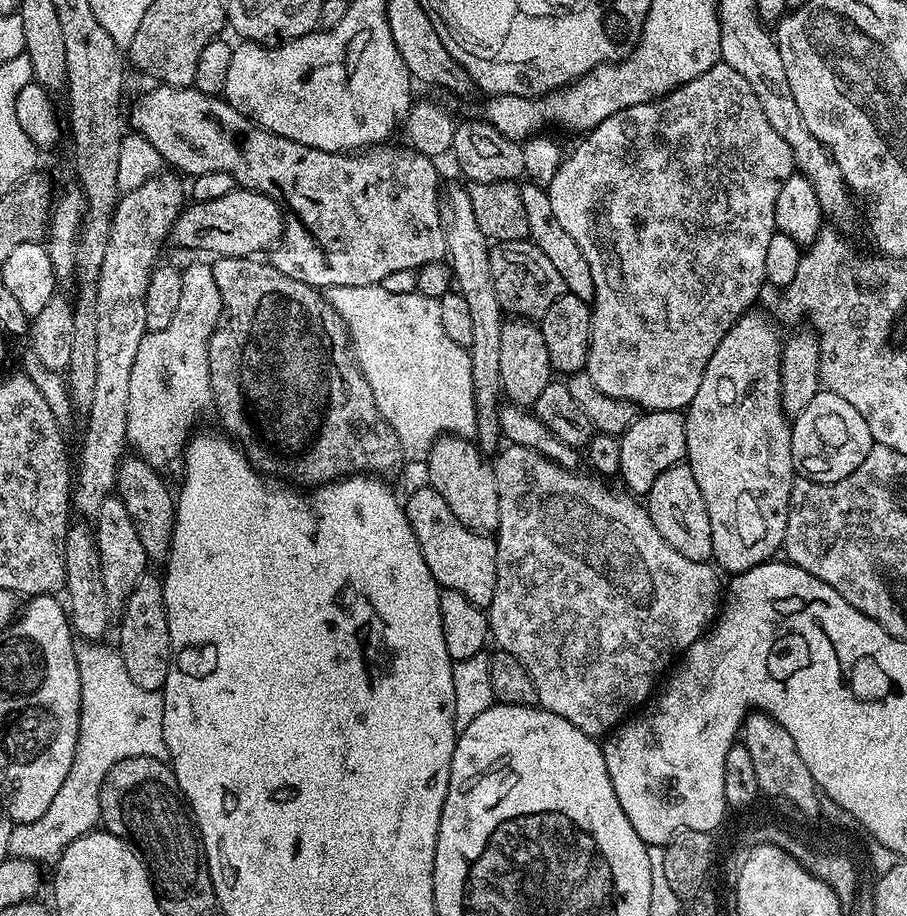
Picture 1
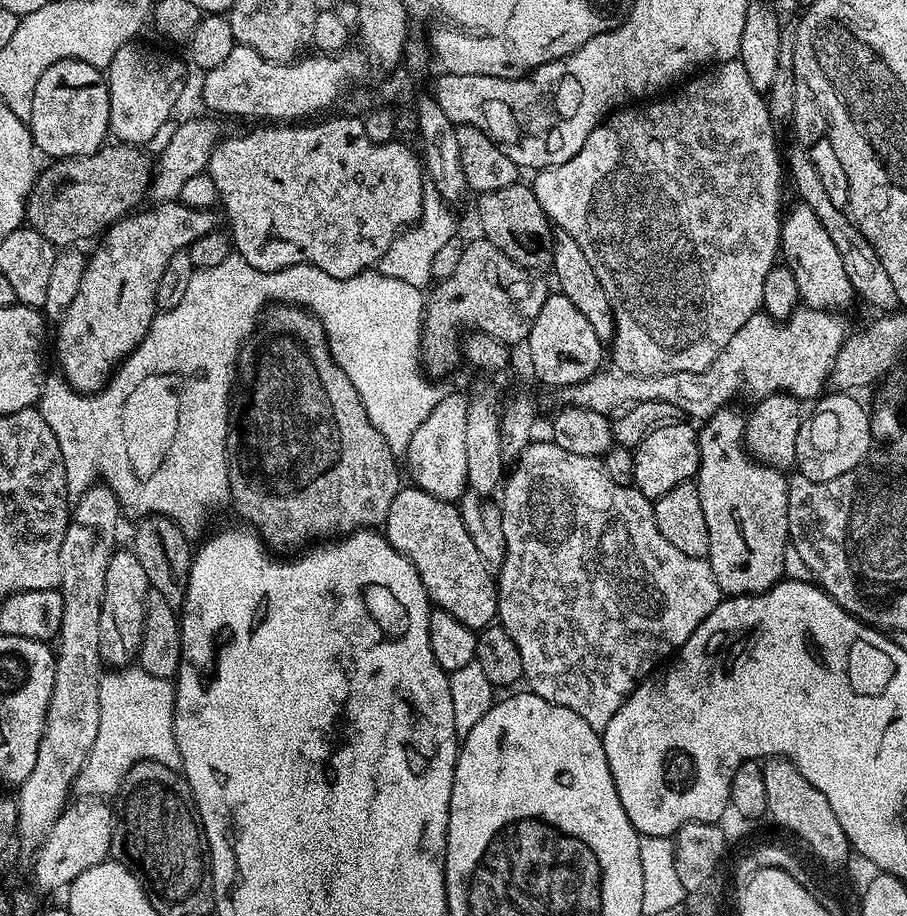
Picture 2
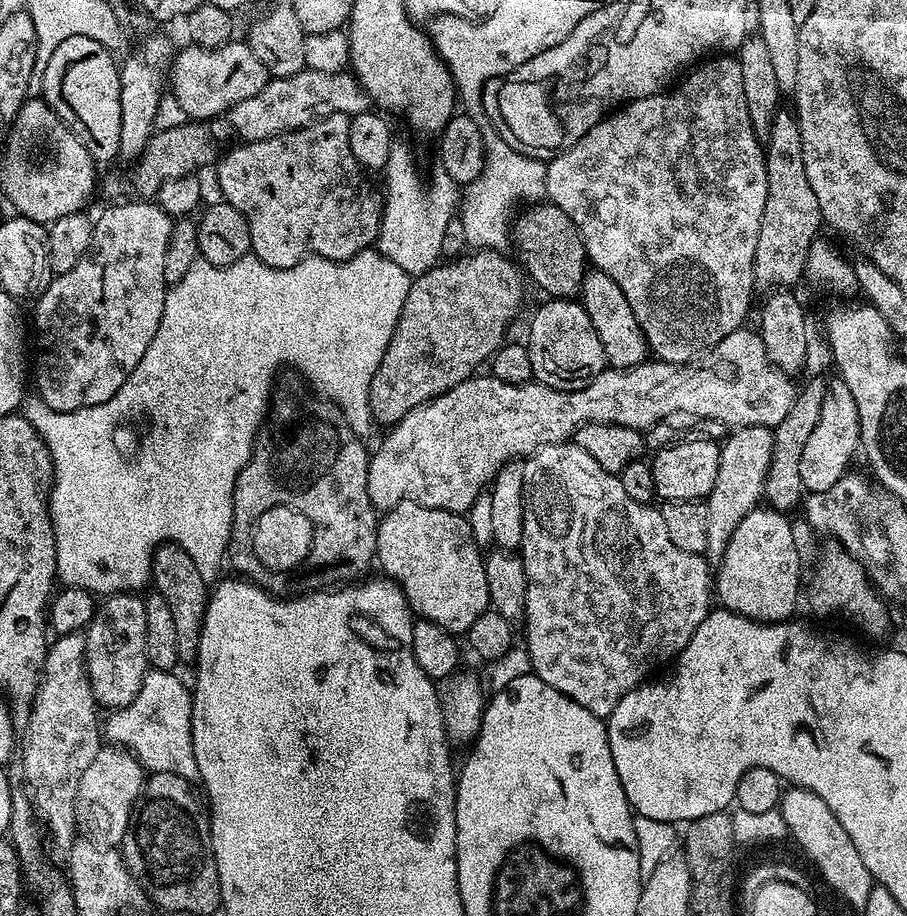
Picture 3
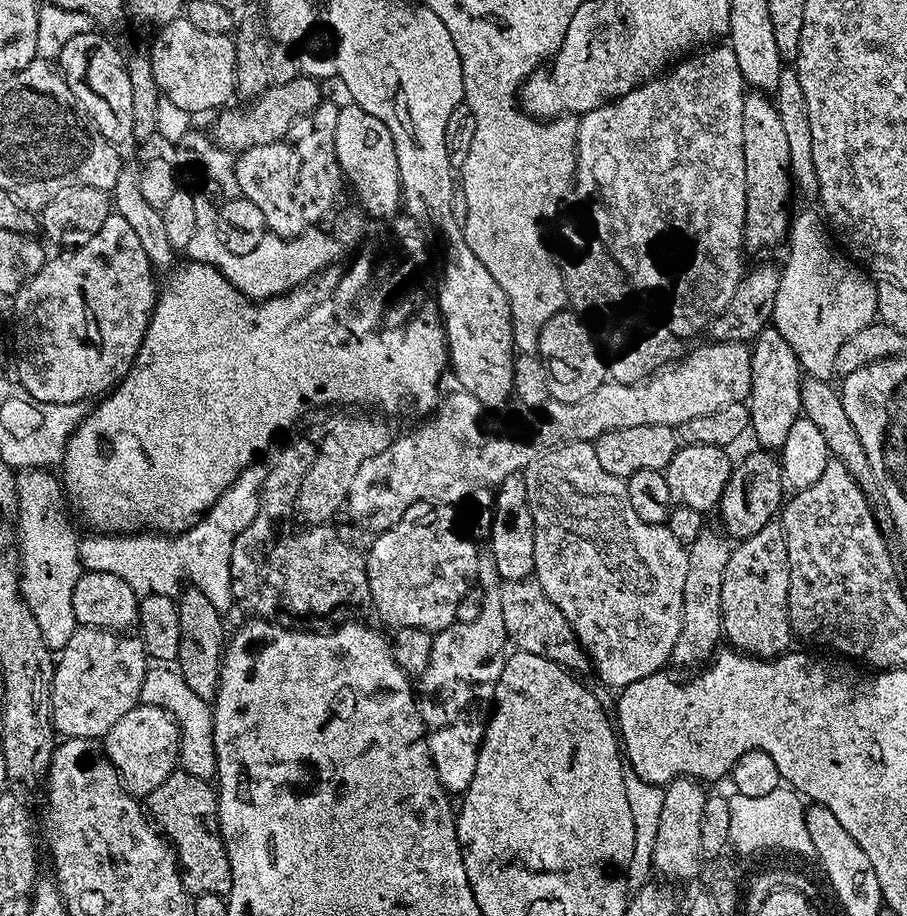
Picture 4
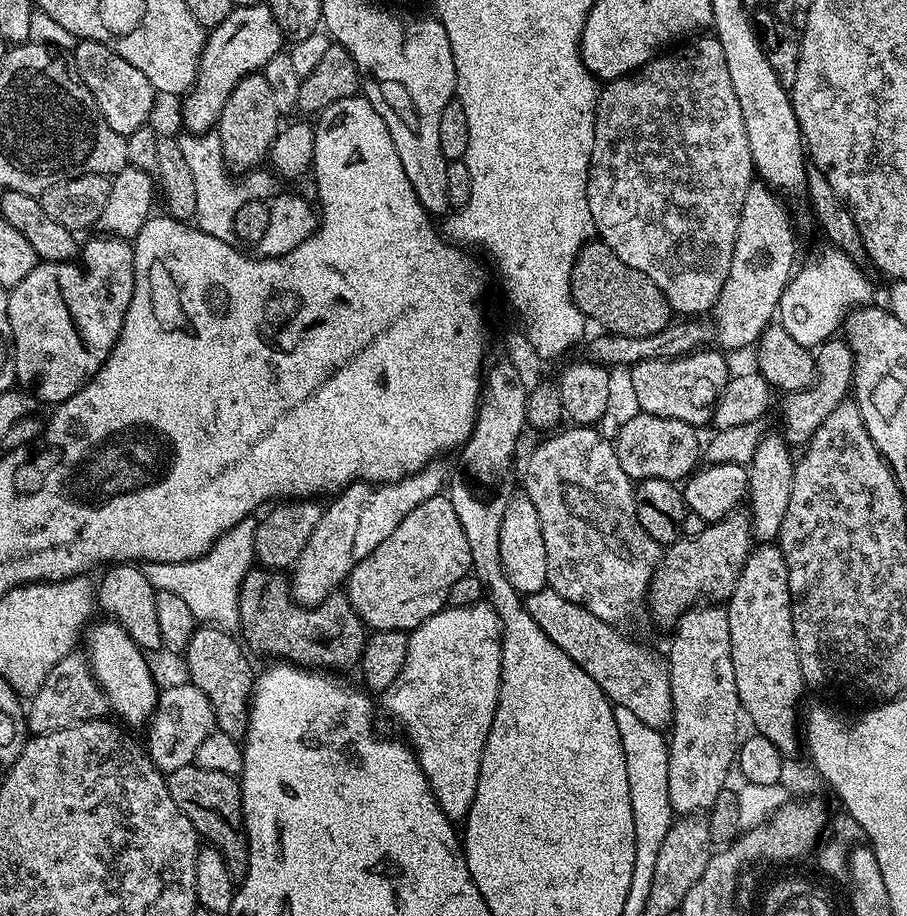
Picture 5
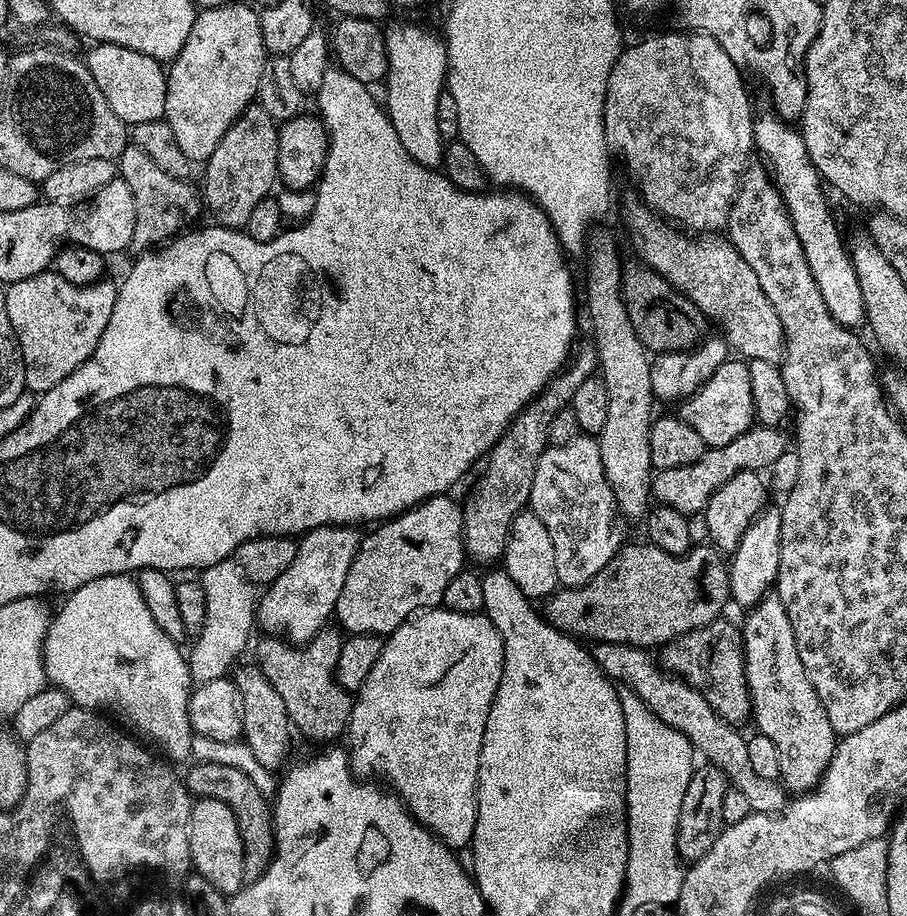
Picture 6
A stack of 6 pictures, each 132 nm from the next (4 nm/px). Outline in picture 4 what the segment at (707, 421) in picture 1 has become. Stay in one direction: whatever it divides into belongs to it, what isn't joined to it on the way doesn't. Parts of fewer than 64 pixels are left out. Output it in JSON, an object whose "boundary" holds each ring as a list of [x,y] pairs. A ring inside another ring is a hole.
{"boundary":[[[773,522],[762,526],[758,534],[739,541],[726,562],[726,578],[722,578],[722,633],[733,649],[746,656],[755,656],[758,660],[775,660],[783,657],[793,647],[794,633],[788,617],[788,599],[790,598],[790,558],[786,550],[784,525]]]}

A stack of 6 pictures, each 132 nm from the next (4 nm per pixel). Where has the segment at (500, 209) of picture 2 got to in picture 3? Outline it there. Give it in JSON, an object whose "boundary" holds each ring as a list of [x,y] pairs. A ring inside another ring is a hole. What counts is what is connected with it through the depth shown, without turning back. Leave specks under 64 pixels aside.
{"boundary":[[[536,202],[525,207],[515,217],[510,229],[510,240],[513,245],[516,243],[515,259],[519,267],[531,283],[533,280],[542,291],[548,292],[544,294],[552,298],[572,298],[579,293],[584,274],[590,268],[588,251],[584,249],[574,222],[566,218],[565,212],[557,204]]]}

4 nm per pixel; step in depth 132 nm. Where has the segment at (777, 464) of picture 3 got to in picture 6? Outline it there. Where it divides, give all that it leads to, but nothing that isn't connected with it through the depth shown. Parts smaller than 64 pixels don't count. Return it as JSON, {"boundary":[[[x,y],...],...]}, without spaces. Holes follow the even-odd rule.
{"boundary":[[[647,542],[625,543],[616,557],[602,566],[602,570],[598,570],[598,574],[594,574],[594,578],[590,578],[586,584],[579,584],[577,588],[557,587],[543,601],[542,615],[558,631],[584,642],[632,644],[635,648],[652,650],[717,619],[723,613],[720,611],[724,603],[727,605],[729,600],[728,566],[725,557],[715,547],[693,546],[686,554],[675,556]]]}

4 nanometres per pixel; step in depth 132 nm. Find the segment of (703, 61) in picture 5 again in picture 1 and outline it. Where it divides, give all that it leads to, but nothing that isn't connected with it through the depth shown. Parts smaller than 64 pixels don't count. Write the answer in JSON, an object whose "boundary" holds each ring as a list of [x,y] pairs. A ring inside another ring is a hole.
{"boundary":[[[723,62],[659,100],[630,106],[606,118],[581,140],[584,141],[572,153],[568,152],[563,157],[546,187],[550,207],[554,209],[562,230],[578,242],[578,250],[582,250],[582,258],[586,258],[590,275],[594,277],[596,298],[590,304],[592,329],[586,371],[593,386],[610,398],[634,404],[640,410],[680,412],[687,409],[694,394],[698,394],[698,382],[702,382],[706,362],[710,362],[710,356],[718,350],[718,342],[722,342],[734,322],[738,322],[738,318],[755,305],[752,303],[759,298],[760,287],[765,287],[766,246],[770,246],[770,238],[777,232],[774,206],[778,202],[778,190],[782,190],[782,182],[786,182],[786,178],[794,175],[792,148],[786,146],[786,142],[782,142],[782,137],[774,131],[774,126],[766,122],[766,114],[762,114],[762,106],[758,106],[758,98],[754,98],[750,82],[746,82],[738,70],[730,70],[730,66]]]}

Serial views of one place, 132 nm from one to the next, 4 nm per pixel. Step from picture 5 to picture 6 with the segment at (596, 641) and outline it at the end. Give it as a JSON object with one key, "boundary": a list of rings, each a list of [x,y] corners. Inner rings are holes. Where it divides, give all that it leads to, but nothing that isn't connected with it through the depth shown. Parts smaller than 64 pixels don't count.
{"boundary":[[[596,644],[594,648],[596,663],[608,675],[609,680],[619,682],[623,687],[628,688],[634,694],[638,694],[638,698],[642,698],[642,702],[657,716],[662,722],[666,722],[666,726],[670,726],[674,730],[681,732],[685,738],[691,742],[693,749],[697,753],[700,752],[705,756],[707,763],[713,768],[720,768],[724,772],[725,778],[728,779],[731,787],[737,788],[746,799],[749,800],[753,812],[781,812],[786,803],[786,789],[779,780],[771,780],[770,778],[761,778],[750,763],[750,757],[746,746],[748,745],[745,733],[740,733],[739,727],[730,725],[717,716],[716,711],[709,706],[704,696],[697,690],[691,688],[689,684],[680,679],[678,676],[672,675],[671,672],[664,671],[659,663],[654,659],[651,651],[635,648],[632,644]]]}

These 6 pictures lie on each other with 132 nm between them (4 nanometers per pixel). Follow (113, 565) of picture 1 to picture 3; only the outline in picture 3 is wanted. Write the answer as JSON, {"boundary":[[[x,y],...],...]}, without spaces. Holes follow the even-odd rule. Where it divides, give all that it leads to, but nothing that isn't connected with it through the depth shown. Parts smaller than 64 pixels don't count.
{"boundary":[[[118,592],[99,605],[84,636],[84,661],[88,663],[88,681],[97,705],[115,710],[134,702],[142,690],[144,675],[150,671],[146,654],[146,606],[139,595]]]}

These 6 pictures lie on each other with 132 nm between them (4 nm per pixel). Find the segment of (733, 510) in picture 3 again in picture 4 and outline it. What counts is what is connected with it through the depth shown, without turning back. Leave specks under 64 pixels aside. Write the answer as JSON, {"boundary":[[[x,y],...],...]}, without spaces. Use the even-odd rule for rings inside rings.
{"boundary":[[[704,527],[702,534],[698,534],[698,538],[694,538],[694,542],[687,545],[688,565],[686,590],[682,598],[682,634],[674,644],[671,663],[692,668],[688,670],[707,665],[722,644],[722,578],[726,578],[726,562],[730,562],[734,544],[719,527],[716,528]]]}

